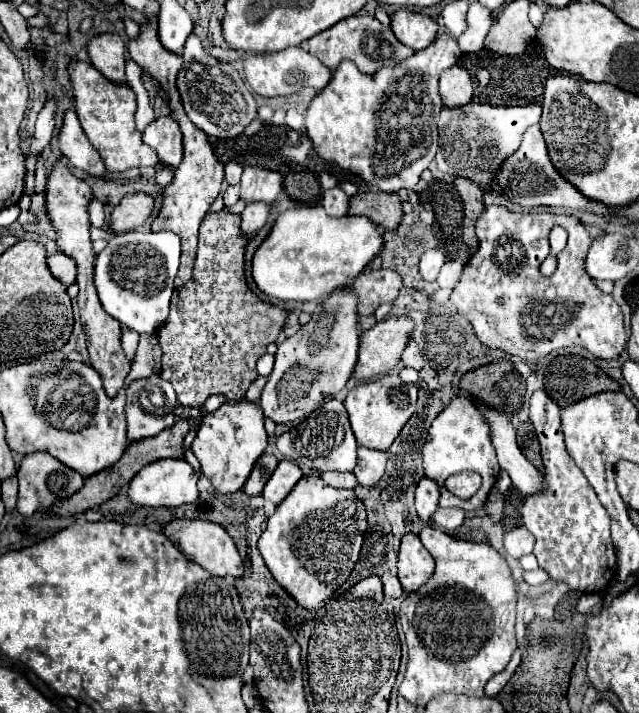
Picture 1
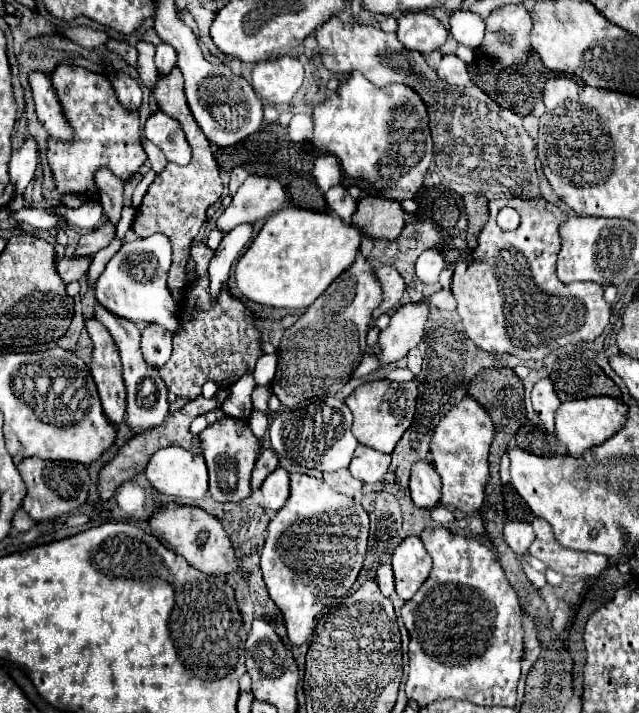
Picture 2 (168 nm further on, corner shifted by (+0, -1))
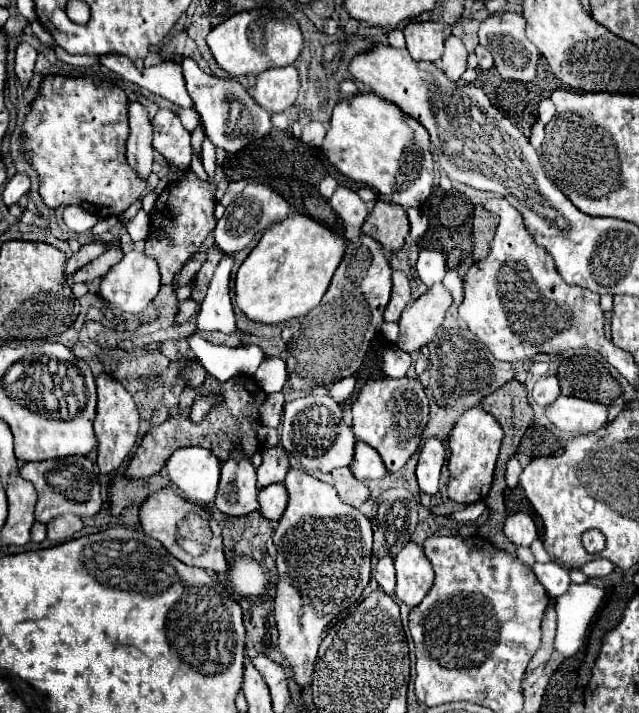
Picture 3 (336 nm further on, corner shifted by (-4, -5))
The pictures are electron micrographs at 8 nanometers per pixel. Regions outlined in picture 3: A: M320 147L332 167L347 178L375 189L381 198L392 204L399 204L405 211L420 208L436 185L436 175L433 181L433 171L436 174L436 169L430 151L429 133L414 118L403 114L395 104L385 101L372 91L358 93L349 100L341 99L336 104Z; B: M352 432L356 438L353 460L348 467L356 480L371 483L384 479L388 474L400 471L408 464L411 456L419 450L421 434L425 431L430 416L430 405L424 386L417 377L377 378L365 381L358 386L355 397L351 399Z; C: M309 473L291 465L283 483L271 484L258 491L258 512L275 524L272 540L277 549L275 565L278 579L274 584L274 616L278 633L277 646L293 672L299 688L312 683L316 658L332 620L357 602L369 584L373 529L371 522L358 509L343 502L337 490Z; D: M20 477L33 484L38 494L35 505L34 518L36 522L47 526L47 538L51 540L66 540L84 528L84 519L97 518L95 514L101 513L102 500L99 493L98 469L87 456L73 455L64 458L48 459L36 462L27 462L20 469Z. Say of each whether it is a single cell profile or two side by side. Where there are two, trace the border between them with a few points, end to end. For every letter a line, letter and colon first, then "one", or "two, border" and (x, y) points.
A: one
B: two, border (356, 440), (361, 439), (365, 441), (375, 450), (388, 473)
C: two, border (282, 483), (288, 499), (276, 524)
D: two, border (83, 519), (68, 512), (55, 517), (46, 525)

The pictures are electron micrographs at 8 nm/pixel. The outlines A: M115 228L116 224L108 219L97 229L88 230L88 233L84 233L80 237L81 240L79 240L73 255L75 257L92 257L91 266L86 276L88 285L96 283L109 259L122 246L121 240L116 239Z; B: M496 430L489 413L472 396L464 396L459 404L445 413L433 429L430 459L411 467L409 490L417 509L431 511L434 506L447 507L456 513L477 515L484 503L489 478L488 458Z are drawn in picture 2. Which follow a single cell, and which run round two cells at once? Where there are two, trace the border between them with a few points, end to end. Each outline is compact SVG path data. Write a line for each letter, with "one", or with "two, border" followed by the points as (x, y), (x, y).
A: two, border (115, 239), (103, 247), (92, 257)
B: two, border (429, 460), (441, 481), (439, 505)

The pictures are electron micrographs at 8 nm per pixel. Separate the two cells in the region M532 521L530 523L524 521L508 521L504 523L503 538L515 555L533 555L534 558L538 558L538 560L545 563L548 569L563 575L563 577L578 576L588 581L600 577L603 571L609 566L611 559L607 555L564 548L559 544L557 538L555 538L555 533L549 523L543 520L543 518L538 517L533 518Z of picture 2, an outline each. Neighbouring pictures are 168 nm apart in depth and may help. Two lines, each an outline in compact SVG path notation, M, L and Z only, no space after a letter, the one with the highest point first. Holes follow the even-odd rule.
M535 517L530 522L535 534L527 554L533 555L548 566L548 569L569 577L581 577L588 581L600 577L611 559L605 554L570 550L559 544L552 526L543 518Z
M508 521L504 523L503 538L515 555L526 556L536 537L529 522Z

